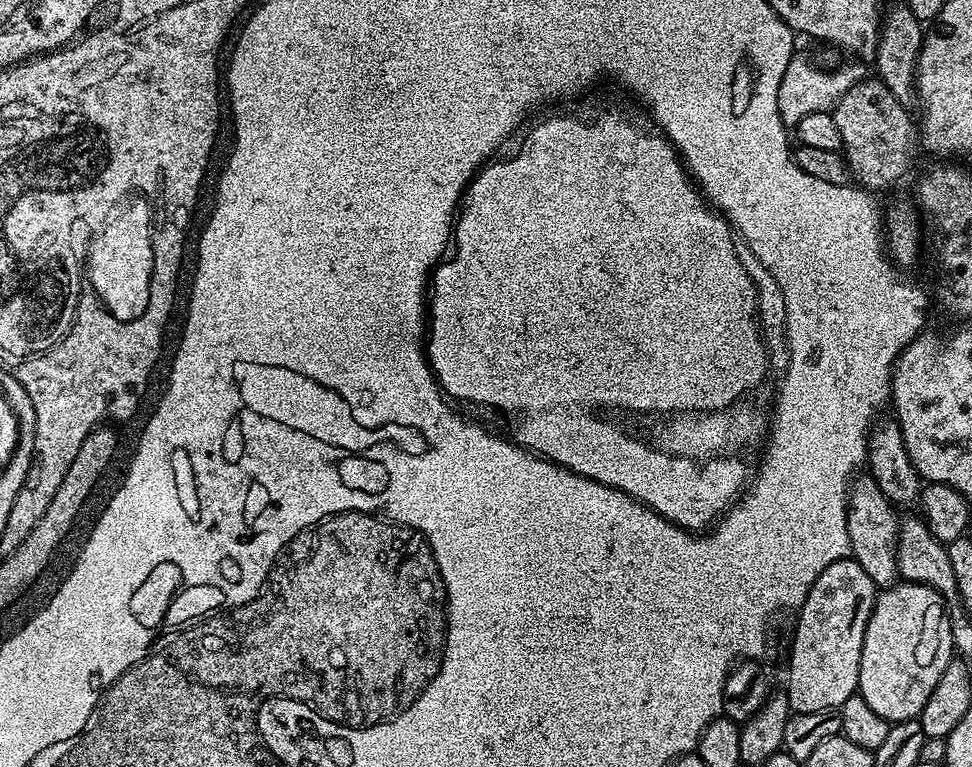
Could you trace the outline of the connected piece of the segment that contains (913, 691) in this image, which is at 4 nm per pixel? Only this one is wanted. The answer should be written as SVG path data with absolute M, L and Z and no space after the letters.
M895 582L877 595L876 605L870 614L866 634L862 642L862 662L860 663L860 687L858 694L882 718L892 724L901 724L903 720L914 720L926 706L926 698L938 686L942 670L954 658L952 646L951 618L949 605L942 594L930 585L909 582Z

